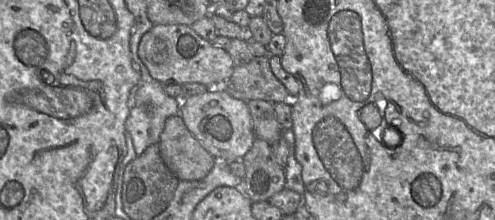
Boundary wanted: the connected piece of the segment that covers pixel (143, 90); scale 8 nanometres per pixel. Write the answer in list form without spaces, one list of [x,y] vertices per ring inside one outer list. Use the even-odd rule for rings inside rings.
[[[133,53],[132,60],[133,68],[140,73],[140,80],[130,92],[130,109],[125,122],[125,130],[131,136],[135,153],[139,156],[147,147],[159,143],[166,119],[170,116],[179,116],[181,100],[167,96],[164,86],[150,76],[146,66],[134,61]]]

